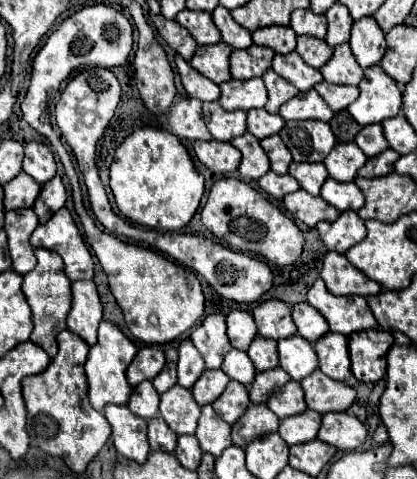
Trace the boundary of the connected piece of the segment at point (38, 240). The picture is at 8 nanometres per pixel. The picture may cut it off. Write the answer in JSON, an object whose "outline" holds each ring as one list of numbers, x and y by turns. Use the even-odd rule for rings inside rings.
{"outline":[[67,208,57,210,49,222,35,228,31,246,55,250,63,258,65,274,71,282,93,278,93,258]]}

